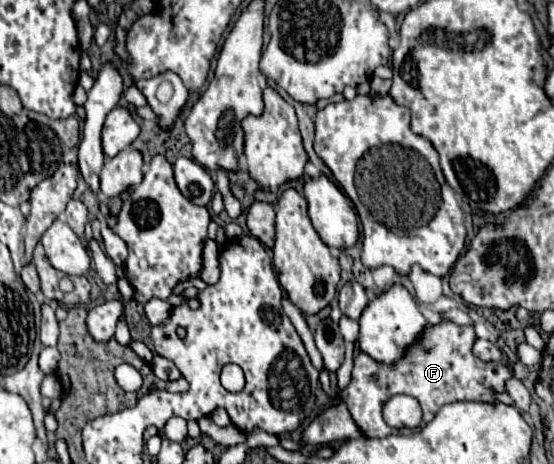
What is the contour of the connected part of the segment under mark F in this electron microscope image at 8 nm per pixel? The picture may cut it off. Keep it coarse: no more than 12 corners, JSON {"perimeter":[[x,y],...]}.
{"perimeter":[[427,325],[393,365],[355,355],[341,399],[369,439],[413,395],[425,427],[445,403],[493,401],[513,371],[473,357],[473,325]]}

